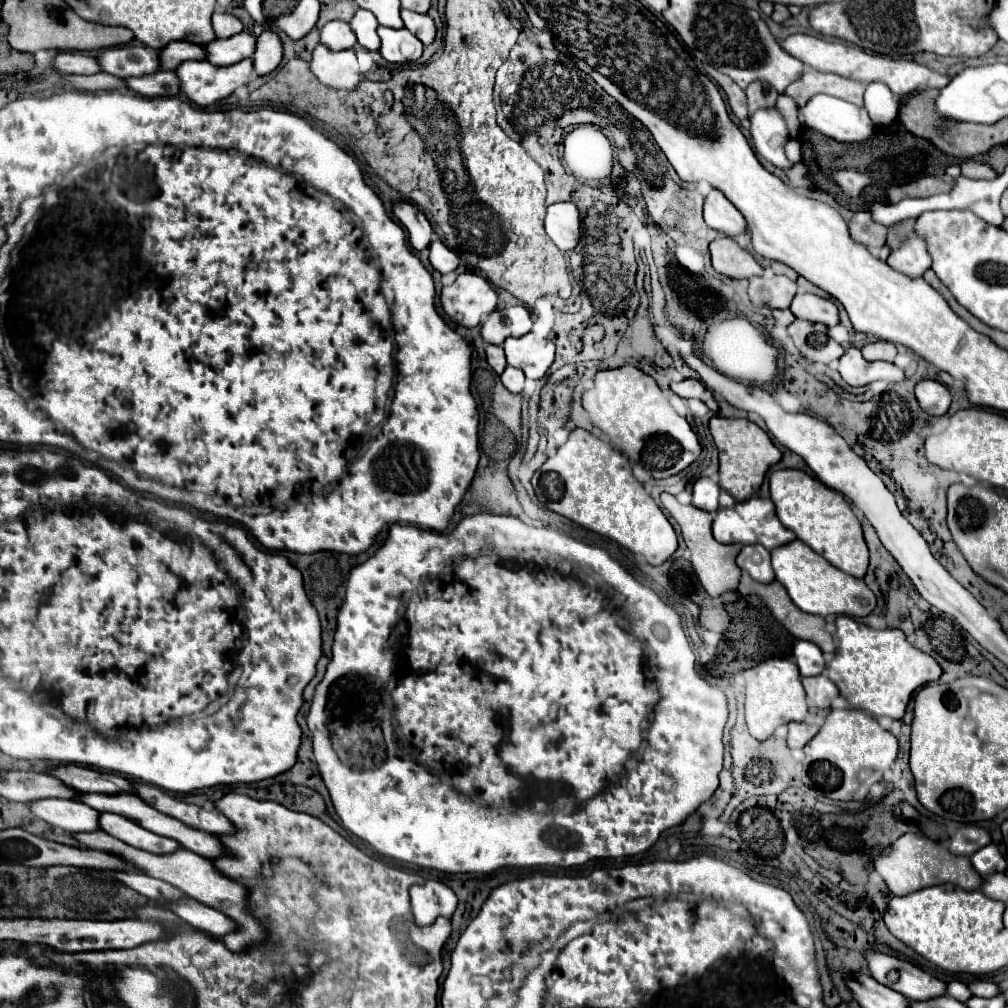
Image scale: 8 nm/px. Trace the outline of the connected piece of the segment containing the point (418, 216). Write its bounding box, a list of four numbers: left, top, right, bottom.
[391,201,433,251]

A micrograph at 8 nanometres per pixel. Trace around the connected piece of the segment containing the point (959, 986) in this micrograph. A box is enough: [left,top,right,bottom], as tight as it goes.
[947,981,971,1001]

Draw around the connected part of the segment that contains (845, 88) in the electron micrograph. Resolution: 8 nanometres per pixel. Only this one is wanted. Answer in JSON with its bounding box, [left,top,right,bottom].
[783,69,865,107]

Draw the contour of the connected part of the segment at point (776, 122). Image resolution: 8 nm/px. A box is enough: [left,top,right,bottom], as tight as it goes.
[749,109,791,169]

